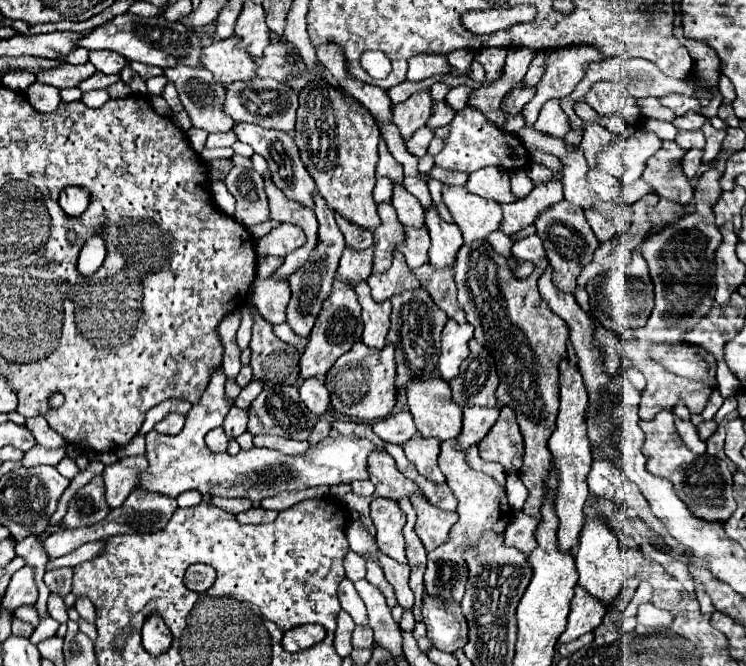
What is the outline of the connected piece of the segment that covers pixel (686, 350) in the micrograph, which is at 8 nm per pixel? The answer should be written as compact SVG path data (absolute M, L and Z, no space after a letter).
M654 344L650 348L652 360L656 360L660 366L664 366L668 372L688 378L688 380L700 380L702 384L708 384L710 388L718 388L716 382L716 360L706 350L692 346L692 344Z

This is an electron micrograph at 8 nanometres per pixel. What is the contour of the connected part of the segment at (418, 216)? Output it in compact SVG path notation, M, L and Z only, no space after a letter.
M394 186L394 196L392 196L392 206L396 208L398 220L404 228L424 228L424 208L420 202L404 188L404 186Z

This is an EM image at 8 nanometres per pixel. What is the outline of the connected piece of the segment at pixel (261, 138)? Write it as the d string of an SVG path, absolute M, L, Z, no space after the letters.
M236 124L234 126L234 132L238 136L240 142L244 144L250 144L254 148L254 152L258 152L260 156L266 158L268 166L270 166L270 172L272 172L272 182L294 202L298 202L300 206L304 208L314 208L314 192L316 192L316 184L314 180L308 176L302 160L300 160L300 154L298 154L298 148L292 140L290 134L286 132L280 132L280 130L266 130L266 128L260 128L260 126L252 126L252 124Z

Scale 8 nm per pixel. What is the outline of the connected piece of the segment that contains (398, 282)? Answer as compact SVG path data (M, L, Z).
M398 250L394 252L394 260L392 260L390 270L384 276L372 274L368 278L368 284L372 288L372 298L376 302L390 300L392 296L398 296L404 290L416 290L416 288L420 288L420 282L414 278L414 274L408 268L402 252L398 252Z

